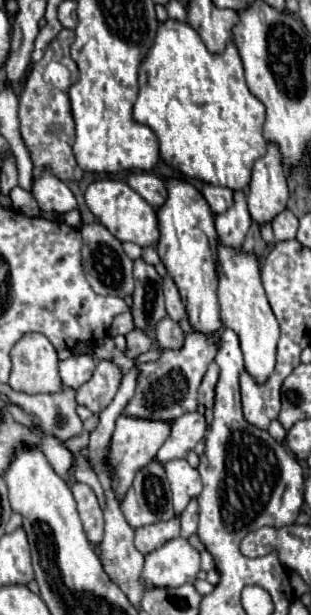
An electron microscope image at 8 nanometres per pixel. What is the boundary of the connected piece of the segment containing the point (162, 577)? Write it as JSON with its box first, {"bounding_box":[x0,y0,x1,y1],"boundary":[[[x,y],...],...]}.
{"bounding_box":[143,539,199,587],"boundary":[[[173,539],[157,551],[145,555],[143,583],[153,587],[181,587],[193,583],[199,573],[199,551],[185,539]]]}

